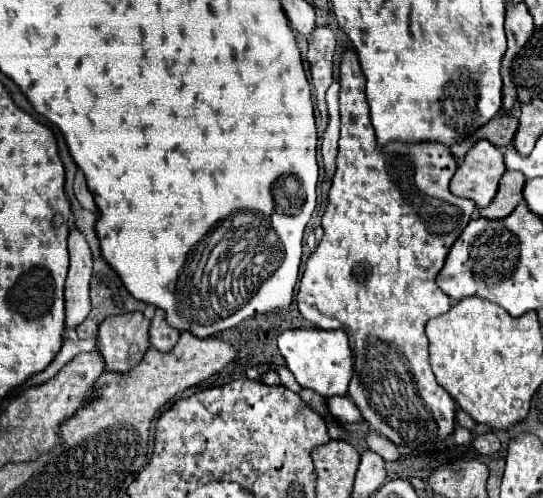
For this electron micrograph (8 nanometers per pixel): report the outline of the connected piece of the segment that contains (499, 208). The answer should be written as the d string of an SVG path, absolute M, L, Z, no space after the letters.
M506 171L500 179L500 187L496 197L488 207L480 209L480 215L486 219L504 219L508 217L516 205L522 201L522 189L524 189L526 177L518 171Z

